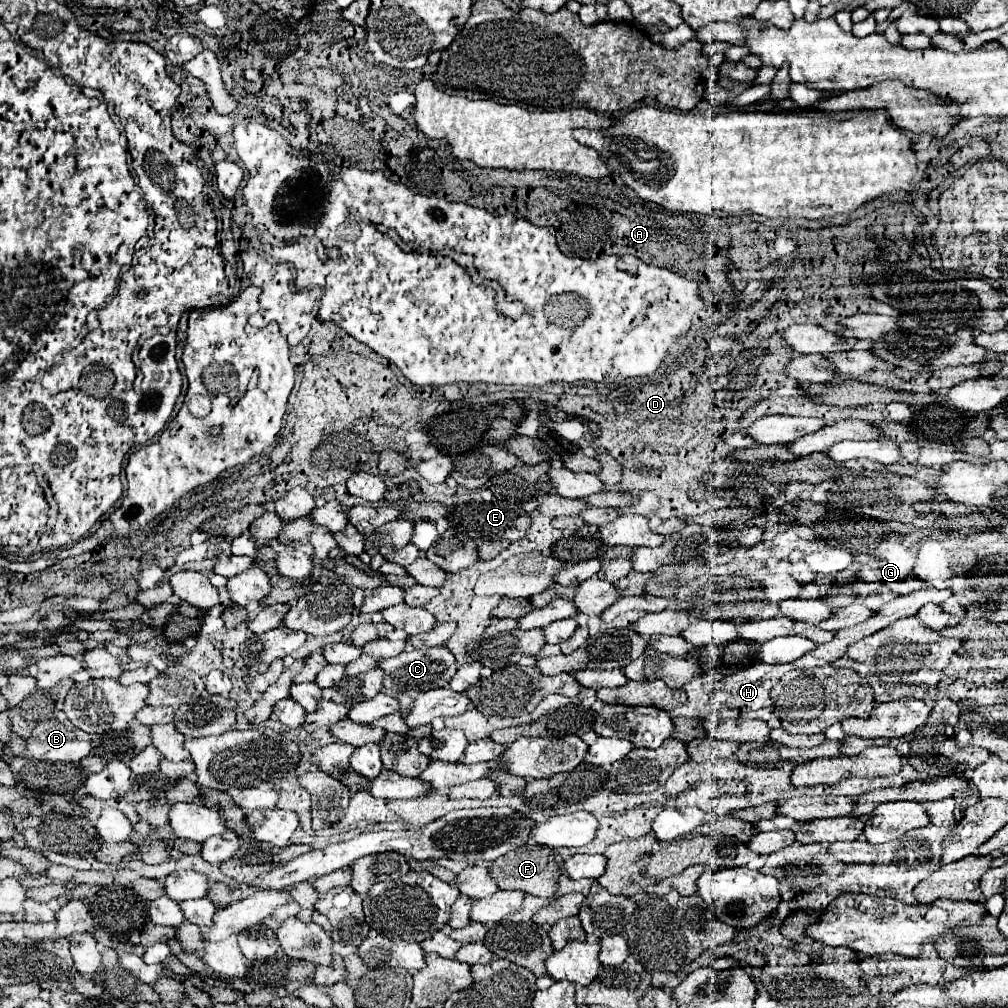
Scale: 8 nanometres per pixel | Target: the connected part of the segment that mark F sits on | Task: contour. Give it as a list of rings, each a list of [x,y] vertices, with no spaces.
[[[528,843],[524,847],[518,847],[496,861],[490,863],[490,877],[496,881],[496,885],[504,891],[524,891],[536,897],[552,897],[556,891],[556,875],[562,873],[562,863],[554,861],[554,851],[536,843]]]

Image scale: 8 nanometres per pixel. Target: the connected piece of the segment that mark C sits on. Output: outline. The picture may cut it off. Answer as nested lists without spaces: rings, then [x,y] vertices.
[[[422,647],[422,649],[406,649],[396,657],[378,659],[378,667],[384,671],[382,685],[392,693],[406,691],[428,691],[436,687],[446,687],[452,675],[456,673],[454,655],[446,647]]]

